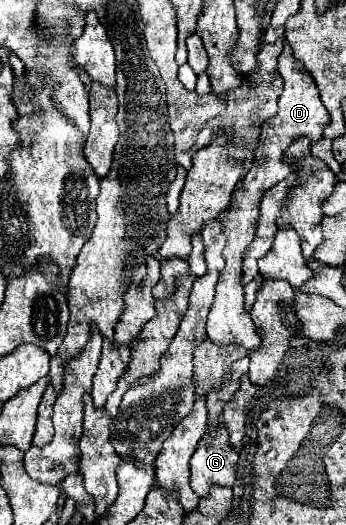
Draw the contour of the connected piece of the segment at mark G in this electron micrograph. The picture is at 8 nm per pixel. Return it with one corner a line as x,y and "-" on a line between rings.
220,424
216,436
204,434
204,438
196,446
196,452
190,458
192,490
200,498
204,498
210,490
210,484
232,488
232,484
236,482
236,464
238,454
230,446
226,426

